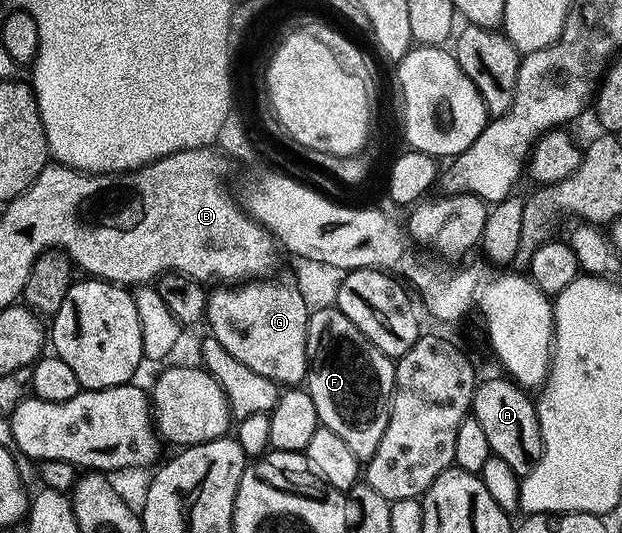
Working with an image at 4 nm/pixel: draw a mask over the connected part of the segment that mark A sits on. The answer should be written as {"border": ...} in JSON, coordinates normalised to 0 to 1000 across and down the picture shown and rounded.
{"border":[[[815,705],[791,707],[786,715],[773,713],[759,743],[757,780],[775,794],[775,809],[788,831],[793,852],[809,861],[831,895],[841,897],[871,861],[871,809],[865,794],[860,750],[828,715]]]}

